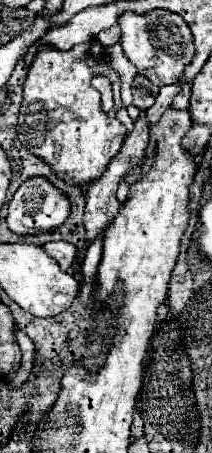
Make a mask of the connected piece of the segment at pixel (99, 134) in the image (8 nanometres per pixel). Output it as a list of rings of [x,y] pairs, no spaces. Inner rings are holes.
[[[89,40],[71,50],[57,50],[49,44],[41,46],[23,84],[23,102],[17,122],[21,144],[47,160],[53,172],[77,186],[97,180],[109,160],[119,152],[127,134],[127,128],[117,120],[117,110],[123,108],[119,88],[119,74],[105,60],[103,44],[99,40]],[[97,74],[107,76],[113,84],[115,106],[111,112],[101,110],[99,92],[91,86],[91,78]]]

